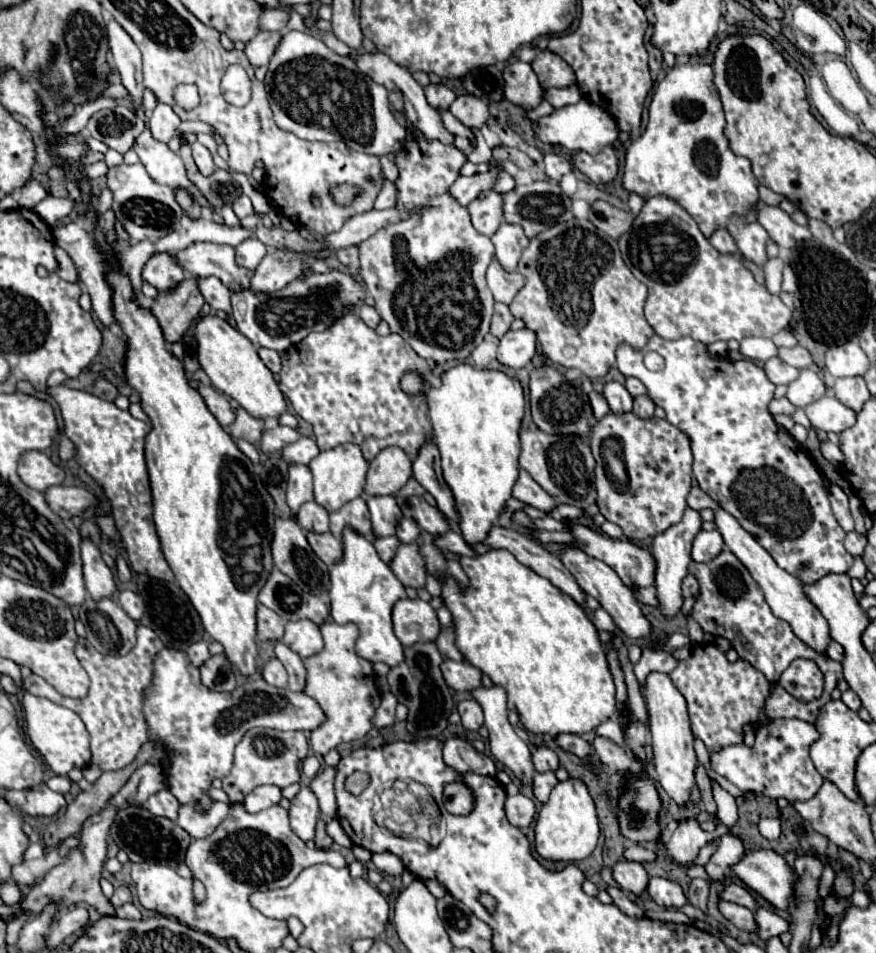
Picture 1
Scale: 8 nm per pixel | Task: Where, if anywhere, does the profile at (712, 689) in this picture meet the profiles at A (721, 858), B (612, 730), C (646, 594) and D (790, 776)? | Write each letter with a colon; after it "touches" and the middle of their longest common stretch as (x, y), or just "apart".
A: apart
B: apart
C: apart
D: touches (725, 747)

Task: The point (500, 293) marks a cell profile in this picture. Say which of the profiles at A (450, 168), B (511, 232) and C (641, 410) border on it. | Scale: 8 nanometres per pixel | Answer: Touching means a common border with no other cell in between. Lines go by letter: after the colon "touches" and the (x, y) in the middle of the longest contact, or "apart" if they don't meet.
A: touches (486, 281)
B: touches (501, 266)
C: apart

